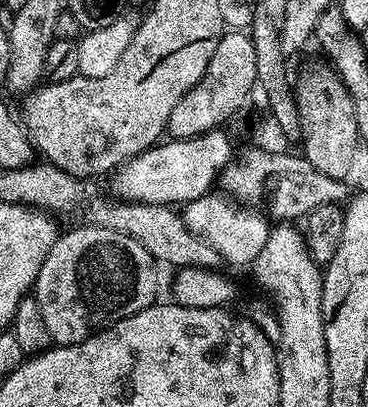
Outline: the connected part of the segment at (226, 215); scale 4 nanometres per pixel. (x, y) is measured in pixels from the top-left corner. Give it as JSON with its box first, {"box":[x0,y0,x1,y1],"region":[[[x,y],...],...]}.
{"box":[181,194,269,265],"region":[[[208,194],[182,205],[181,217],[184,226],[205,246],[212,248],[219,255],[220,261],[228,260],[231,264],[254,265],[257,254],[261,254],[267,241],[269,224],[266,224],[261,217],[254,216],[251,210],[242,212],[243,208],[236,206],[230,199],[215,195]]]}

